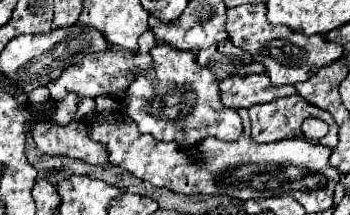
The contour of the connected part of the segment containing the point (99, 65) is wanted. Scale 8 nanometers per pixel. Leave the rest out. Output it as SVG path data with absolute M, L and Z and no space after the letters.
M148 29L138 41L138 47L140 47L138 53L130 55L130 51L126 51L126 49L106 49L106 51L98 51L98 53L88 53L82 57L82 61L78 61L76 65L70 65L54 83L48 83L46 87L50 89L50 95L56 101L64 101L68 93L76 93L78 97L90 97L90 99L104 95L104 97L112 97L116 101L124 101L128 85L138 75L142 75L154 67L150 51L156 45L158 45L158 41L156 41L154 33Z

